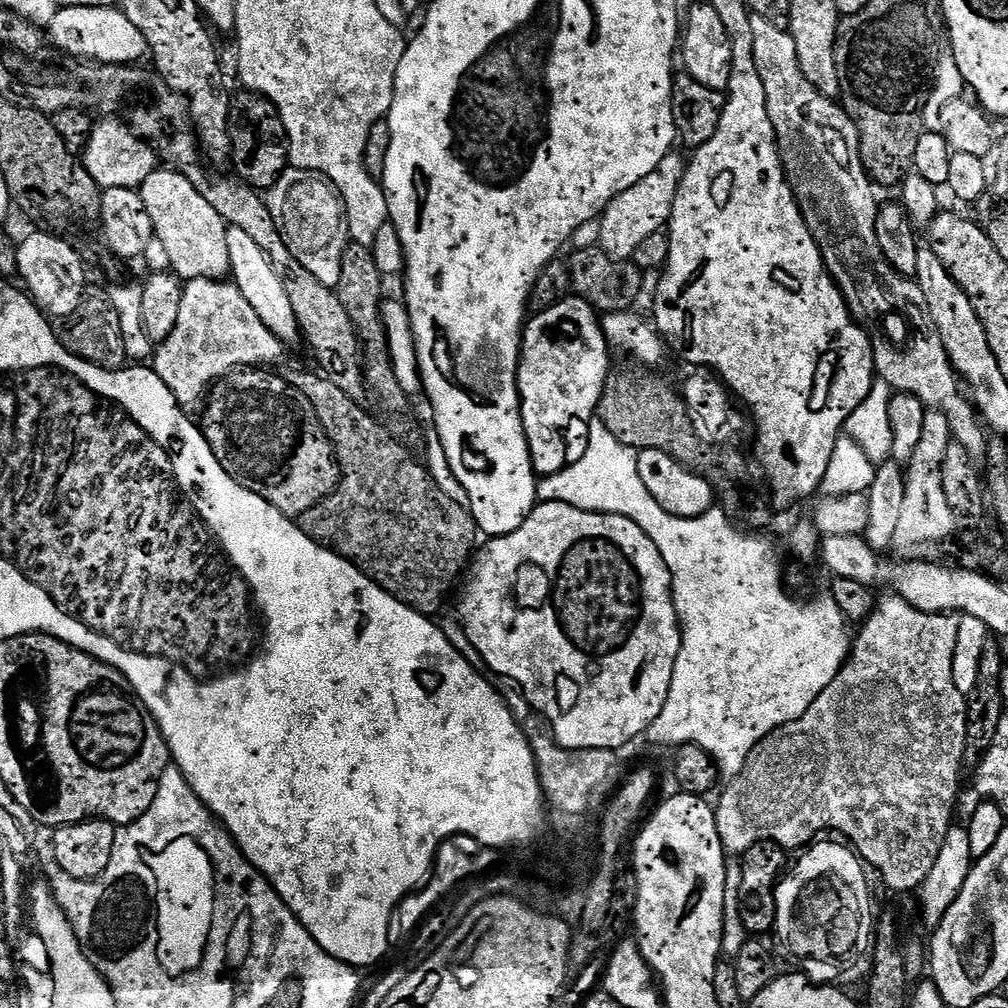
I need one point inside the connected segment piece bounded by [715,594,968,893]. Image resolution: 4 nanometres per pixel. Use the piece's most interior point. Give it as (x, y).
(877, 757)

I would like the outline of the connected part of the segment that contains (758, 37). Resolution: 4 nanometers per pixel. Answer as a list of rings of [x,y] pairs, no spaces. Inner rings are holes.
[[[753,16],[750,26],[754,30],[754,66],[758,66],[760,84],[766,86],[766,110],[770,114],[770,122],[774,126],[776,144],[780,147],[780,162],[784,165],[784,176],[788,179],[792,193],[800,207],[802,218],[818,246],[824,259],[824,269],[828,271],[833,282],[838,286],[846,306],[852,311],[856,323],[868,329],[872,337],[872,353],[876,376],[891,386],[893,393],[913,395],[928,410],[944,412],[946,422],[952,431],[952,439],[974,458],[987,453],[989,437],[984,436],[986,425],[976,411],[976,405],[966,395],[962,381],[952,369],[950,358],[946,354],[946,346],[942,346],[942,338],[934,326],[934,318],[930,318],[930,306],[926,306],[926,294],[916,285],[915,279],[905,273],[896,271],[884,253],[884,246],[878,242],[876,233],[876,192],[868,178],[864,165],[860,163],[860,135],[848,112],[833,97],[824,96],[802,74],[802,66],[798,60],[798,50],[794,46],[794,38],[788,28],[773,26],[766,18]],[[897,316],[904,320],[912,337],[905,348],[892,344],[888,332],[884,329],[883,320]]]

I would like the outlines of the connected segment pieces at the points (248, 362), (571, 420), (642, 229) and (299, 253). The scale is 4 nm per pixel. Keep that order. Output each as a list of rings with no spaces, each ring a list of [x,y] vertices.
[[[189,280],[183,285],[178,320],[170,336],[154,352],[154,371],[185,410],[199,409],[211,387],[229,372],[245,366],[272,366],[284,356],[285,341],[277,338],[254,314],[235,283]]]
[[[562,299],[556,305],[535,313],[525,323],[516,385],[520,391],[520,413],[532,459],[532,469],[535,470],[537,477],[558,474],[570,463],[568,431],[579,420],[588,422],[597,415],[600,399],[604,393],[604,383],[608,381],[610,375],[608,356],[610,357],[610,349],[608,339],[604,336],[604,325],[596,309],[587,300]]]
[[[669,154],[658,162],[658,166],[642,182],[634,182],[630,190],[618,194],[603,210],[599,217],[601,238],[598,245],[600,251],[615,260],[631,260],[634,250],[645,238],[655,232],[663,232],[668,227],[674,210],[674,198],[678,194],[678,186],[684,177],[685,157]]]
[[[289,166],[266,196],[268,209],[282,234],[282,242],[327,288],[335,288],[342,274],[342,254],[350,237],[343,203],[336,191],[318,172]]]

